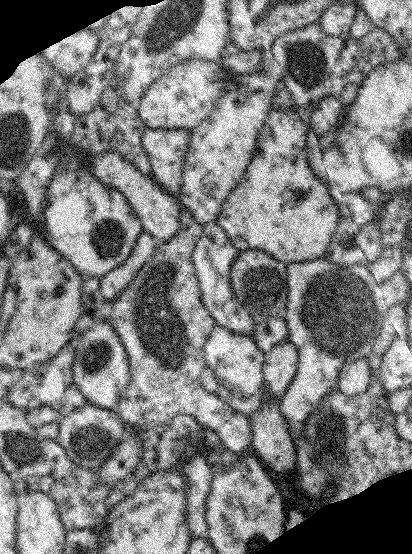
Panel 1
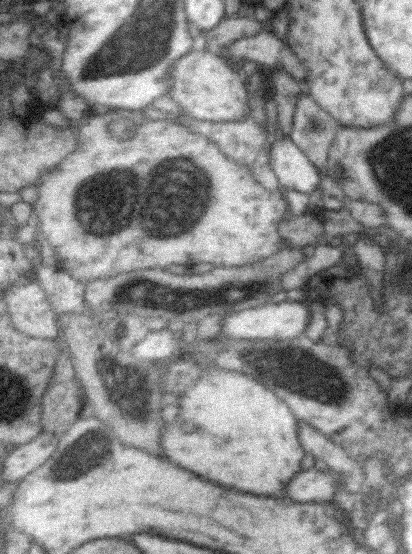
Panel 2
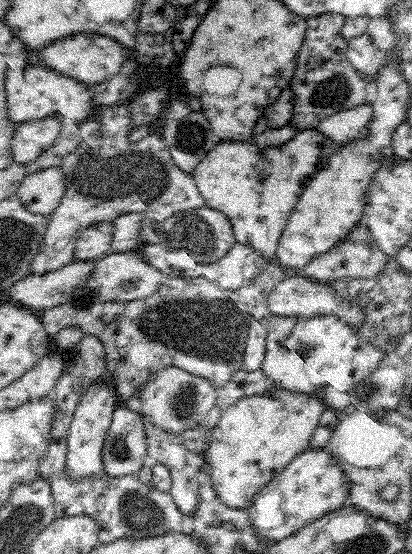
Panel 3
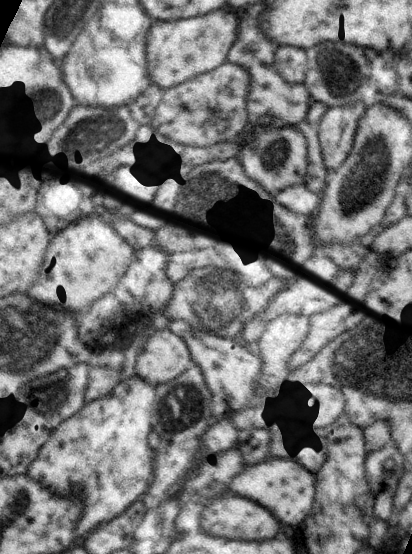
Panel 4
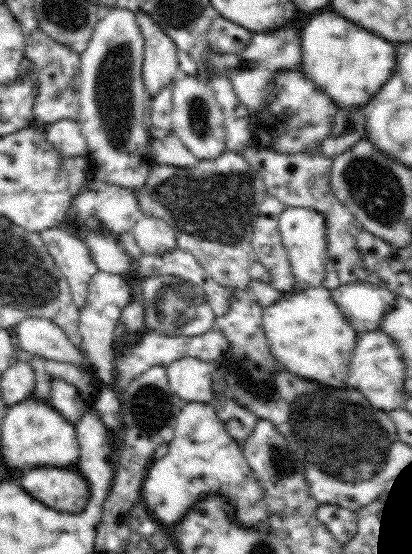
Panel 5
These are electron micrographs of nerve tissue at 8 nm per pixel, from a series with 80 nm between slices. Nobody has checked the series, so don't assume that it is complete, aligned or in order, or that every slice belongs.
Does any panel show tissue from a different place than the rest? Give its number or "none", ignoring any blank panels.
2

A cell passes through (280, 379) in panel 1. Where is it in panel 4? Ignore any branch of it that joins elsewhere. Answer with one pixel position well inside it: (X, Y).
(283, 336)

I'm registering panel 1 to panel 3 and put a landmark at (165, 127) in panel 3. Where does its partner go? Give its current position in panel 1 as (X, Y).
(363, 235)

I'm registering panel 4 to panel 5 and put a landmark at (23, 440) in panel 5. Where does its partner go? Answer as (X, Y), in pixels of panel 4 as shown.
(288, 496)

